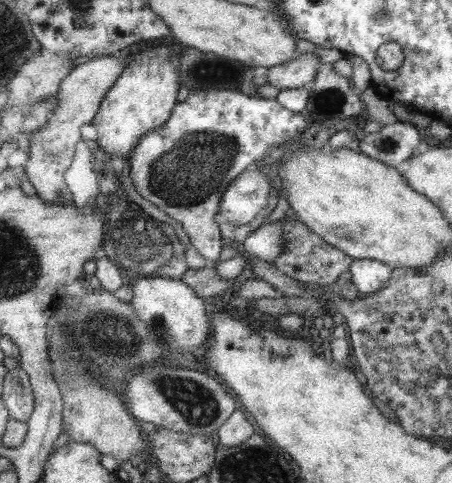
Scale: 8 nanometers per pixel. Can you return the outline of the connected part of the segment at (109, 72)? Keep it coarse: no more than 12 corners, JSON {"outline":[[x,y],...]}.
{"outline":[[126,54],[94,57],[60,83],[60,106],[30,137],[28,181],[75,204],[65,173]]}

